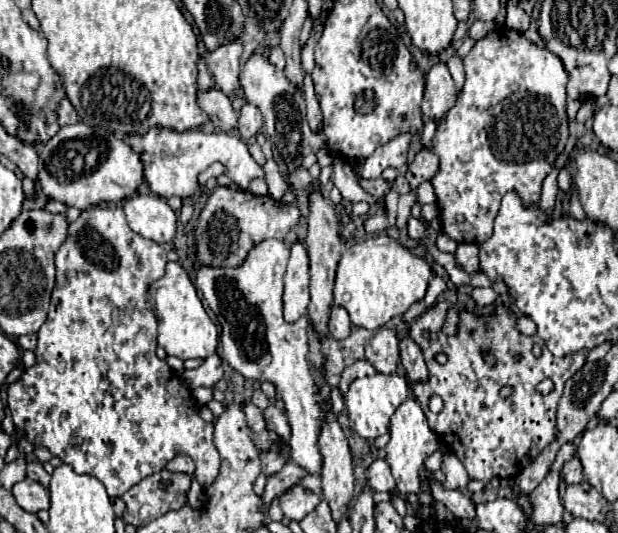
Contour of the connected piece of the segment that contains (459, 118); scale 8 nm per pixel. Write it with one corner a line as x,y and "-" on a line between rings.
497,27
479,39
465,55
463,65
465,85
457,95
457,103
439,121
439,129
431,139
431,151
439,157
439,169
431,179
431,185
439,205
443,233
455,243
481,245
493,235
493,219
497,217
501,197
507,191
515,191
525,207
535,207
539,203
543,179
551,173
553,163
565,149
569,137
565,115
565,85
569,75
557,55
537,47
519,31
507,27

